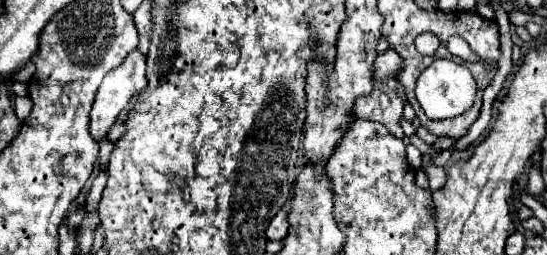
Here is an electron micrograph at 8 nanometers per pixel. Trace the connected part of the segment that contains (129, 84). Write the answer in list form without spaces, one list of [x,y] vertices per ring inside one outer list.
[[[140,50],[130,52],[122,66],[106,74],[90,112],[90,132],[94,140],[106,138],[116,116],[126,108],[132,96],[146,88],[146,84],[146,56]]]

